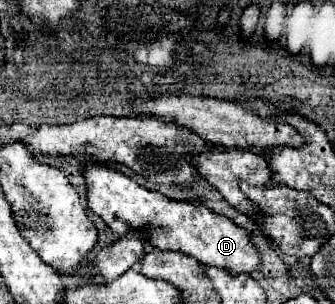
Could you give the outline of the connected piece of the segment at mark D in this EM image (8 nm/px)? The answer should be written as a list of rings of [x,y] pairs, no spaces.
[[[88,163],[84,167],[84,179],[88,209],[102,217],[102,221],[118,237],[124,237],[134,229],[142,229],[148,235],[148,243],[156,249],[182,251],[196,257],[202,265],[226,269],[234,277],[240,273],[256,275],[260,253],[252,245],[248,231],[234,225],[228,217],[216,215],[204,205],[172,201],[158,191],[148,191],[124,173],[100,163]]]

